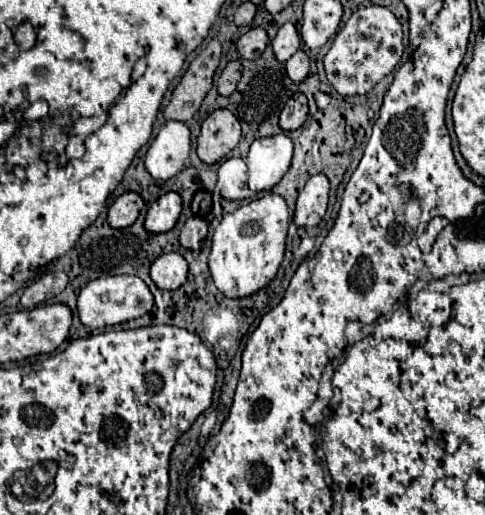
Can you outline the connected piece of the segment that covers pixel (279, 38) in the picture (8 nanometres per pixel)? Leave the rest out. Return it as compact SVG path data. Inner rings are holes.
M291 22L283 24L279 28L279 32L277 32L277 36L271 42L273 52L275 52L275 56L277 56L279 62L287 62L299 50L299 44L301 44L299 32L297 32L297 28Z

